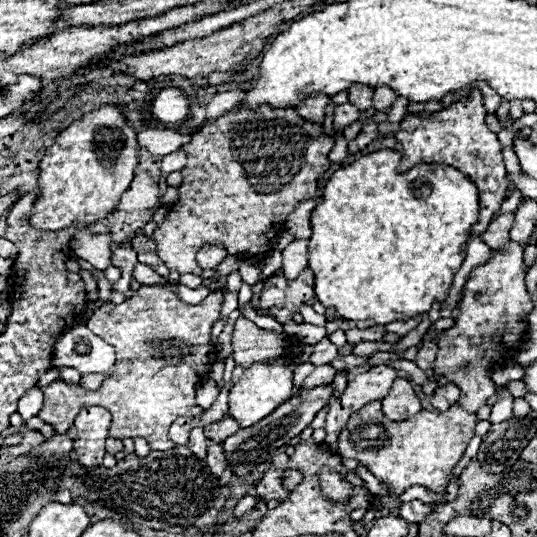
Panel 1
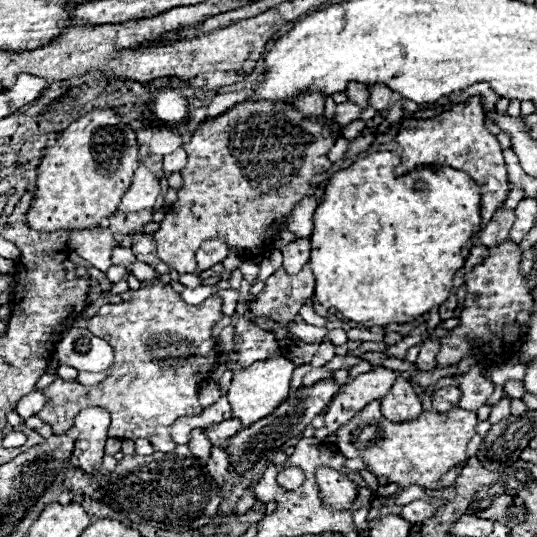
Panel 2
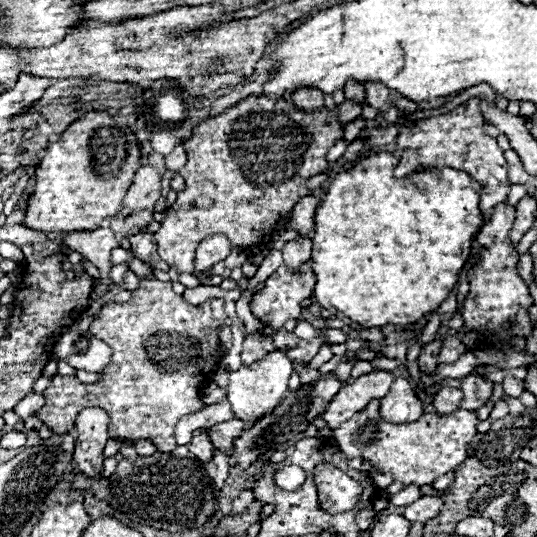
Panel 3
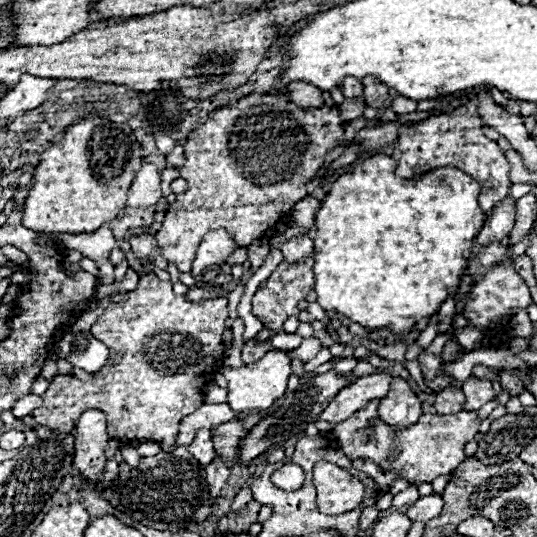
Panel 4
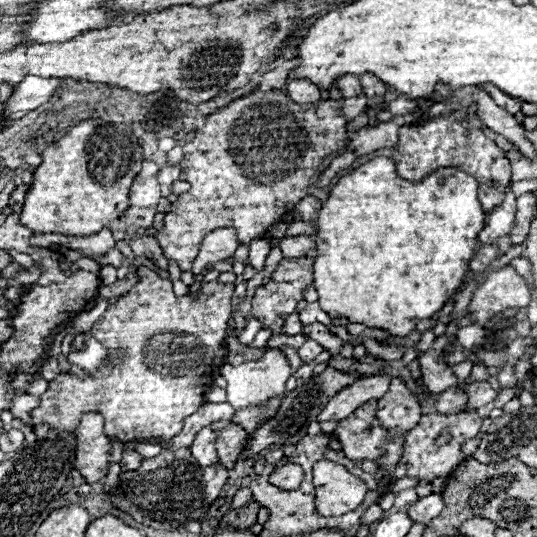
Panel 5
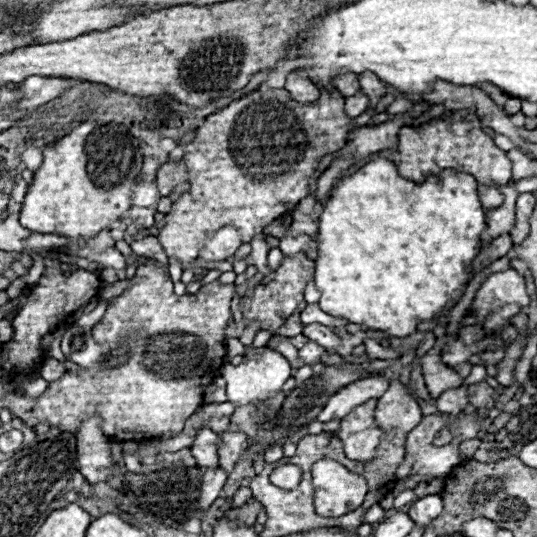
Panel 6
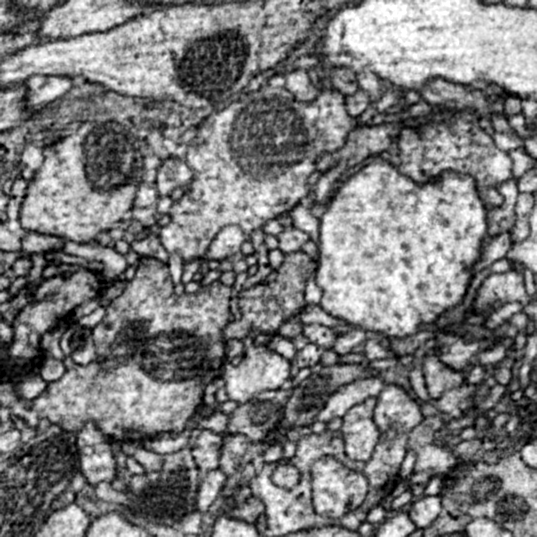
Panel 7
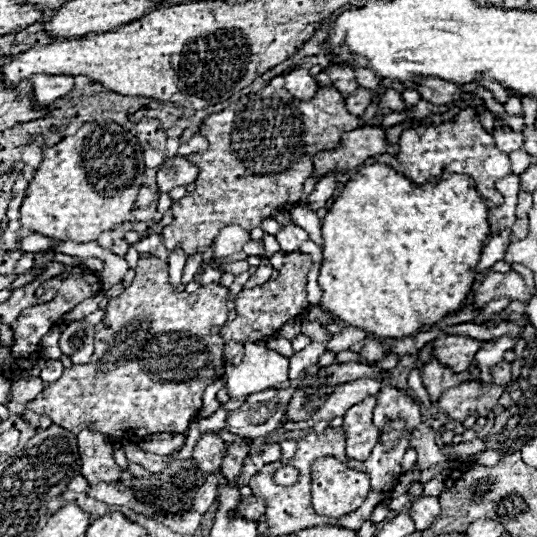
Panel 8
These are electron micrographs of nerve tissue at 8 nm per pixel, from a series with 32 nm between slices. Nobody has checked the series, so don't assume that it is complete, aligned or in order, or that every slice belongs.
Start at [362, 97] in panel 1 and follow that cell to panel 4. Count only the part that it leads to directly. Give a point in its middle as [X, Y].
[353, 89]

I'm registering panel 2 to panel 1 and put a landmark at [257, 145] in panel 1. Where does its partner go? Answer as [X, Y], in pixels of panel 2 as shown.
[257, 145]

